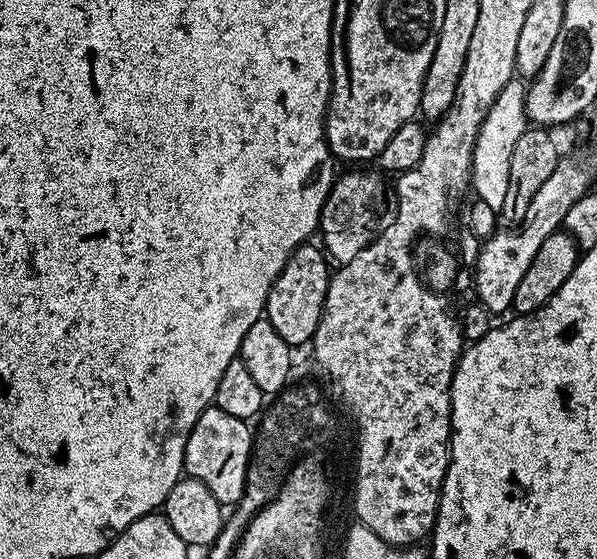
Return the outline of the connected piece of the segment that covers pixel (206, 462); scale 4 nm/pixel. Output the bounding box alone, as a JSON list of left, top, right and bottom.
[183,404,252,507]

